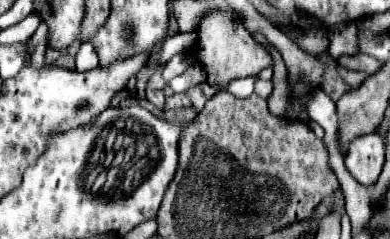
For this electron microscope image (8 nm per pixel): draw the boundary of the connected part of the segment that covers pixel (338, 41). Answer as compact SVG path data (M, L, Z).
M356 23L344 25L344 35L330 35L330 49L328 53L338 59L340 55L354 55L358 51L358 27Z

